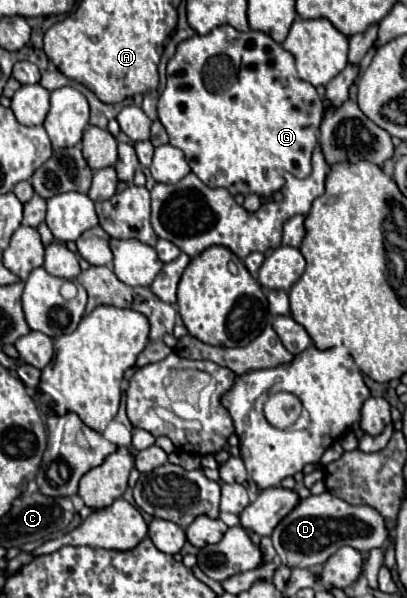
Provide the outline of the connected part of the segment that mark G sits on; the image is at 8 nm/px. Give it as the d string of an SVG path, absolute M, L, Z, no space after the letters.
M230 25L216 27L208 35L194 35L178 45L176 55L168 61L166 89L158 99L158 119L170 137L170 145L184 151L184 157L186 157L192 173L196 173L202 183L206 183L212 189L226 189L232 197L236 197L236 195L246 197L246 195L256 193L260 199L270 199L274 193L278 193L284 187L284 173L292 173L294 177L308 177L310 175L310 159L312 159L312 153L318 145L318 129L320 129L322 115L324 115L322 97L318 95L316 87L308 85L306 81L300 81L296 77L294 57L288 51L284 51L280 43L272 41L272 37L268 37L266 33L260 33L260 31L240 33L240 31L232 29Z

